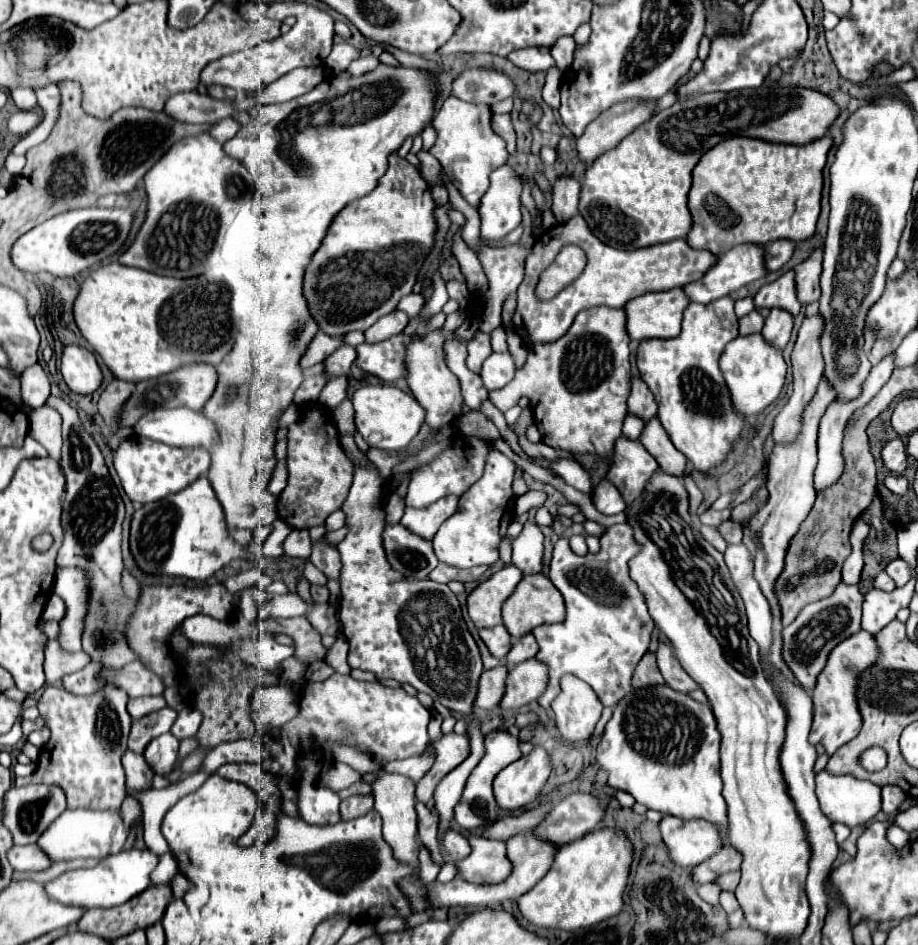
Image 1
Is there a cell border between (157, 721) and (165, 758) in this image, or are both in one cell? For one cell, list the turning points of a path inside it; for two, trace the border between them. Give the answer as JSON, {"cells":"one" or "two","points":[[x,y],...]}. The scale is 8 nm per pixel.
{"cells":"two","points":[[143,754],[146,746],[154,738],[170,731]]}

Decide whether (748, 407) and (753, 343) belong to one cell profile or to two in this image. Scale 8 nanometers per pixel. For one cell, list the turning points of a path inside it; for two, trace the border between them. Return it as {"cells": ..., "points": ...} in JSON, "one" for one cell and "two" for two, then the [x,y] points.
{"cells":"one","points":[[751,382]]}

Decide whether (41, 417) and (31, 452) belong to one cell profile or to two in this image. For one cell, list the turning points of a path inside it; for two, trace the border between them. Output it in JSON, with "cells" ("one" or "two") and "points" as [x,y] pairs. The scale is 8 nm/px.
{"cells":"two","points":[[29,435],[32,436],[34,440],[37,440],[42,446],[44,446],[44,448],[46,448],[46,450],[48,451],[48,457]]}

